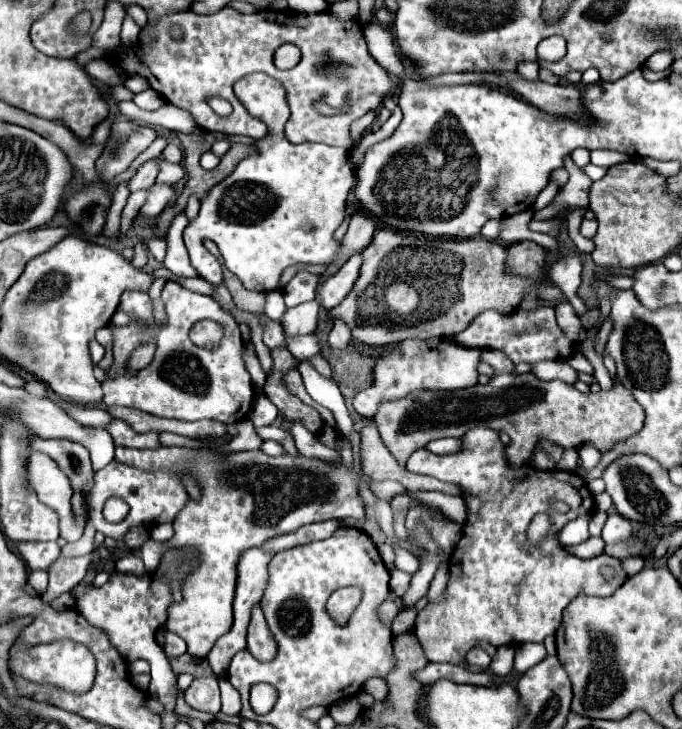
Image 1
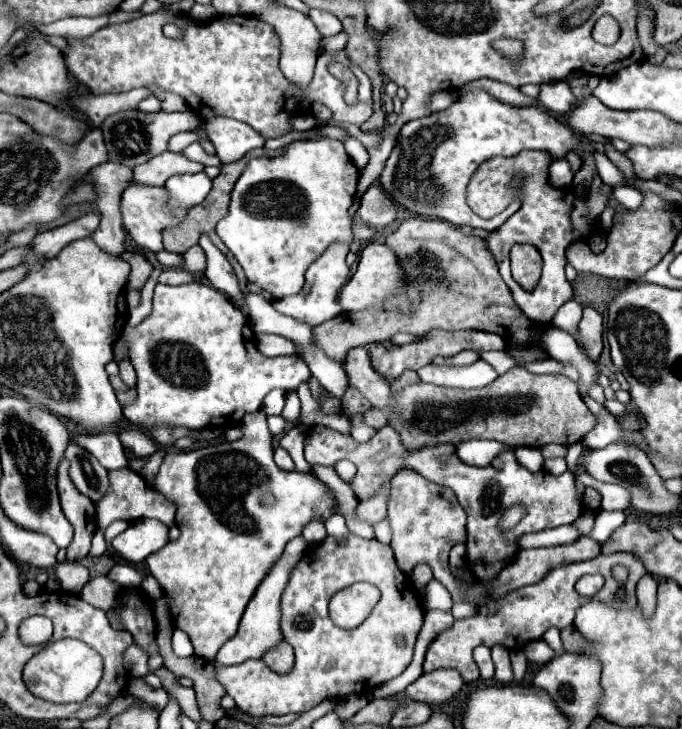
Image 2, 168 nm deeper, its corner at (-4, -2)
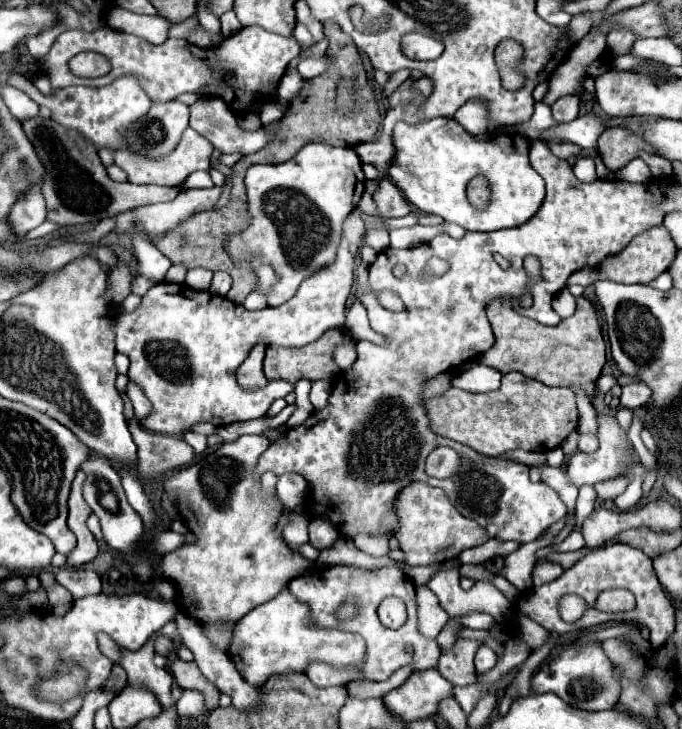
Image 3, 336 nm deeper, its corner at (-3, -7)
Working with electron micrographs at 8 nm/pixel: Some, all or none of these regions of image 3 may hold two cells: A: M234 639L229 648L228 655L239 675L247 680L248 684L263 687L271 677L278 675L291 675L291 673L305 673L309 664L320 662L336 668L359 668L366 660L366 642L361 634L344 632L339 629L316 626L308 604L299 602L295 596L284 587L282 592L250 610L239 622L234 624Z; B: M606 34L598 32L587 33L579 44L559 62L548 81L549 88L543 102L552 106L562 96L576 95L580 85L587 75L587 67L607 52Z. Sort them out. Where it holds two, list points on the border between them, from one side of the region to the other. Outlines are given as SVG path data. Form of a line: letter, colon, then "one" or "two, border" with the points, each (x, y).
A: one
B: one

